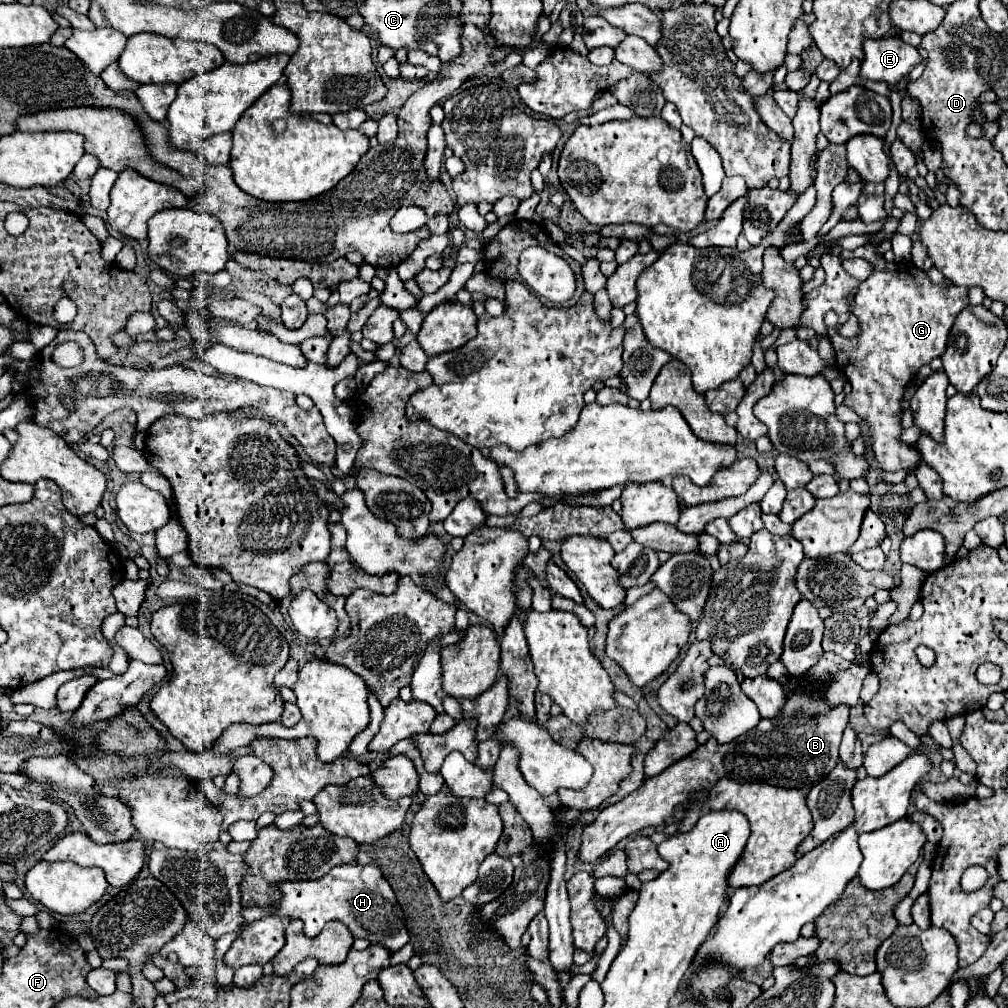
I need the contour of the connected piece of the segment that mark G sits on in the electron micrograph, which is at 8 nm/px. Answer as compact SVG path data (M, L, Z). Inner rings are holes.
M865 245L861 249L855 249L855 251L851 251L851 257L845 257L845 259L853 259L853 257L867 259L873 265L873 273L865 281L860 282L851 277L843 269L841 257L834 257L829 253L821 256L820 263L825 271L825 281L821 286L805 295L804 303L807 305L807 309L805 309L803 317L801 317L801 325L811 327L813 331L817 331L821 335L827 335L831 339L833 349L835 349L837 369L849 377L849 383L853 387L853 391L849 395L845 395L843 403L847 407L851 407L863 419L863 423L869 427L869 433L871 433L871 439L873 439L873 455L875 455L877 463L885 471L913 469L913 467L919 465L921 457L913 447L903 445L899 441L899 435L901 435L901 401L903 401L905 385L919 373L919 369L923 365L929 365L931 359L941 357L945 353L947 337L949 337L951 325L955 323L955 317L969 305L969 289L967 287L957 287L957 285L949 285L949 287L935 285L935 283L931 283L927 273L917 269L911 261L899 263L899 265L889 263L883 257L877 255L877 247L873 247L873 245ZM853 287L857 287L857 297L855 297L855 307L849 309L847 301L845 301L845 295ZM827 311L835 311L839 315L839 323L833 329L829 329L823 323L823 317L825 317ZM851 313L855 313L855 317L859 319L859 335L849 341L849 339L839 335L839 327L849 319Z

